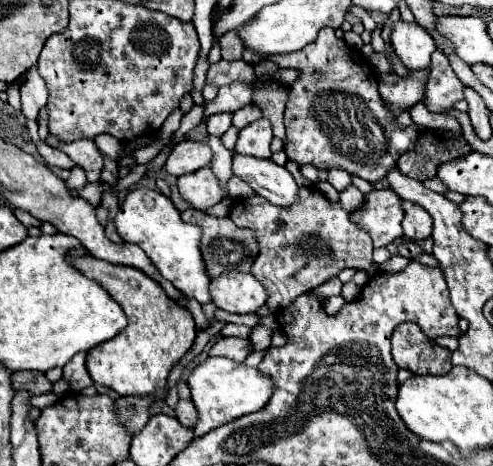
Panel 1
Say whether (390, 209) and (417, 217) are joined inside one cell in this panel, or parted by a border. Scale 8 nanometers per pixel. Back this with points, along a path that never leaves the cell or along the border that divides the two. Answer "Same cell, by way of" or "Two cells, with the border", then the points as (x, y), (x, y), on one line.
Two cells, with the border (402, 201), (401, 210), (404, 210), (404, 218), (401, 224), (404, 238)

